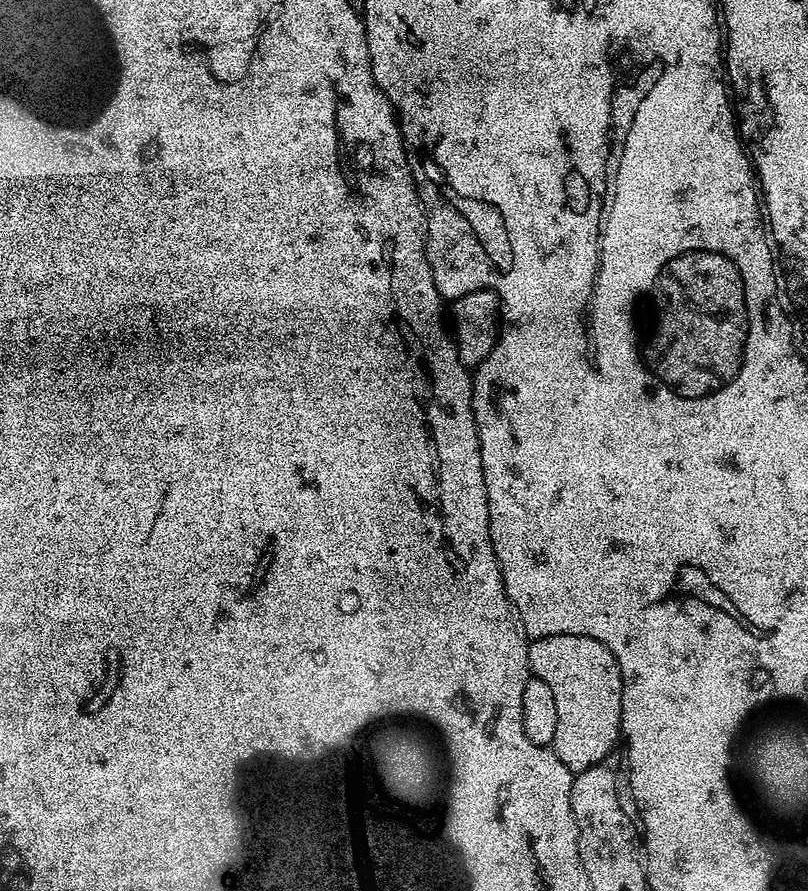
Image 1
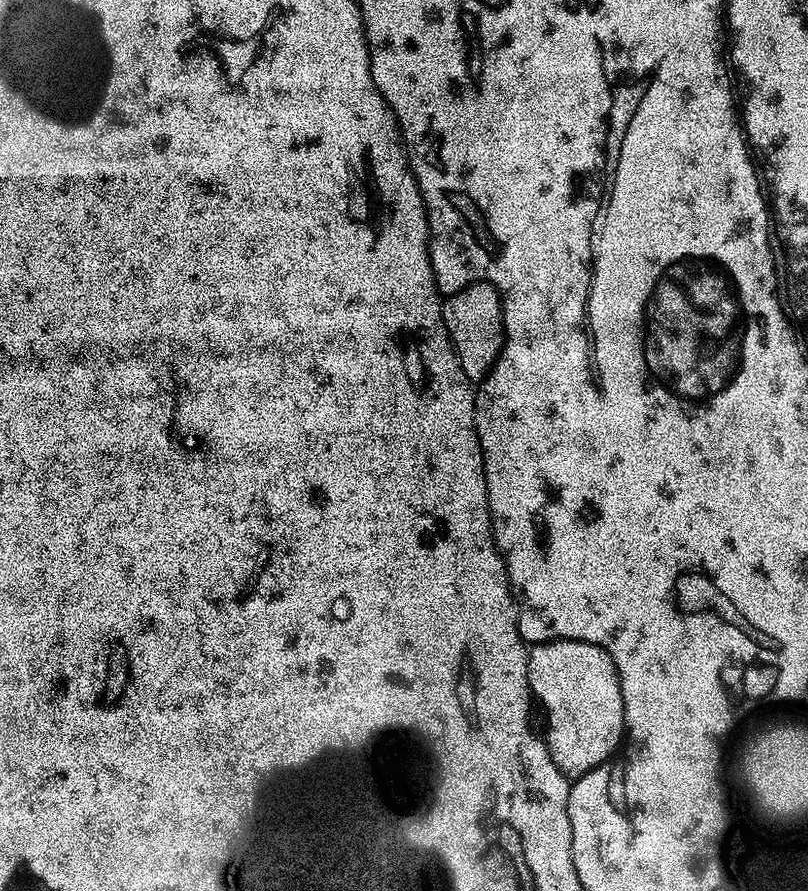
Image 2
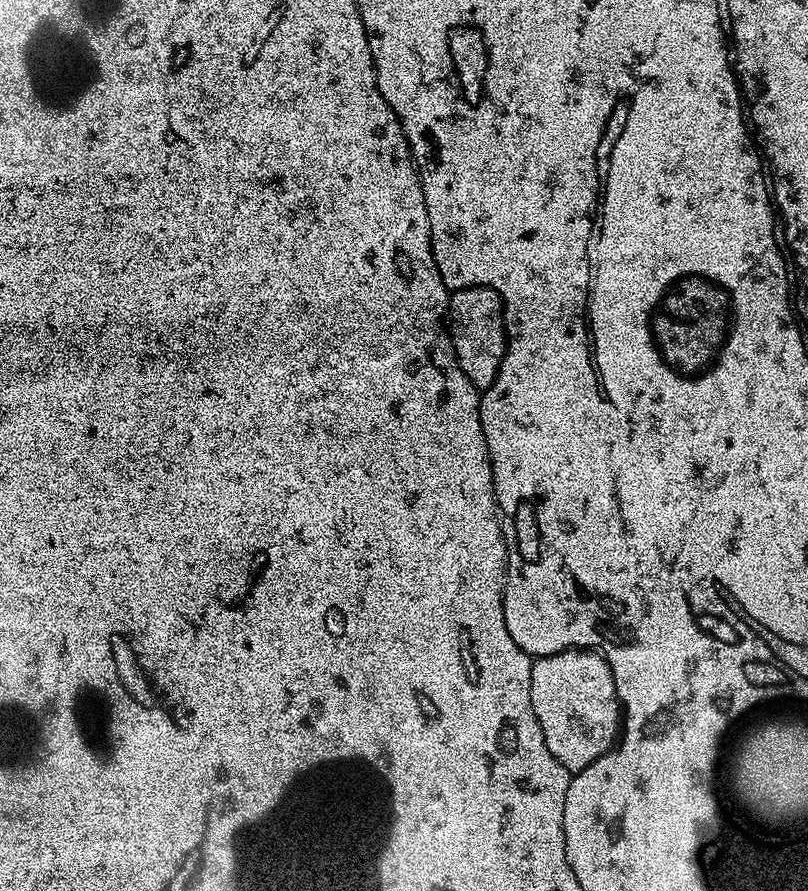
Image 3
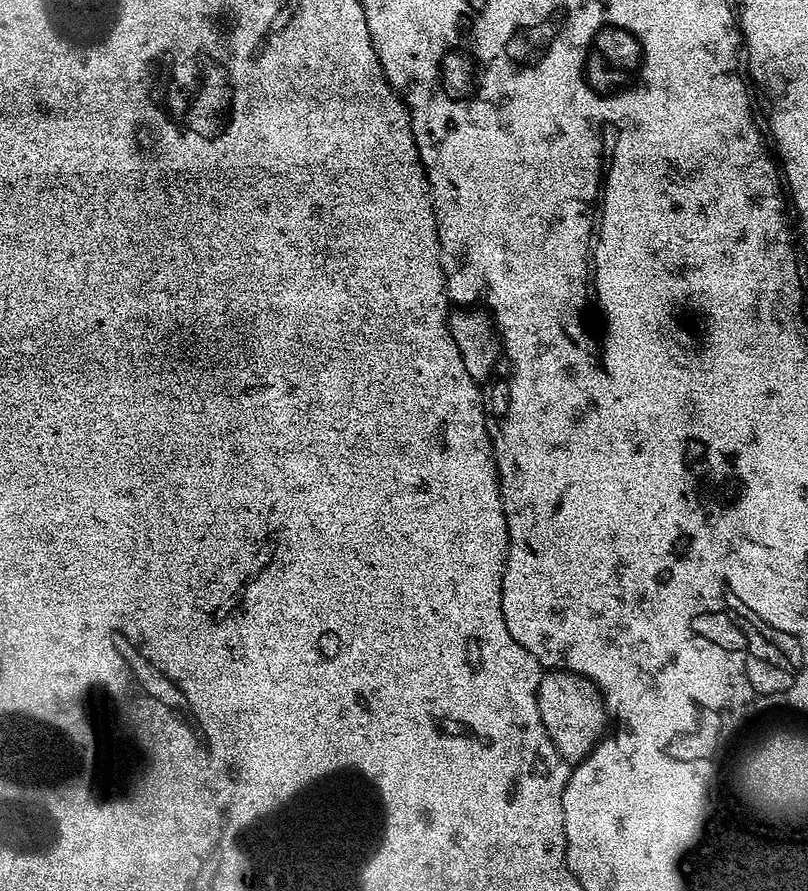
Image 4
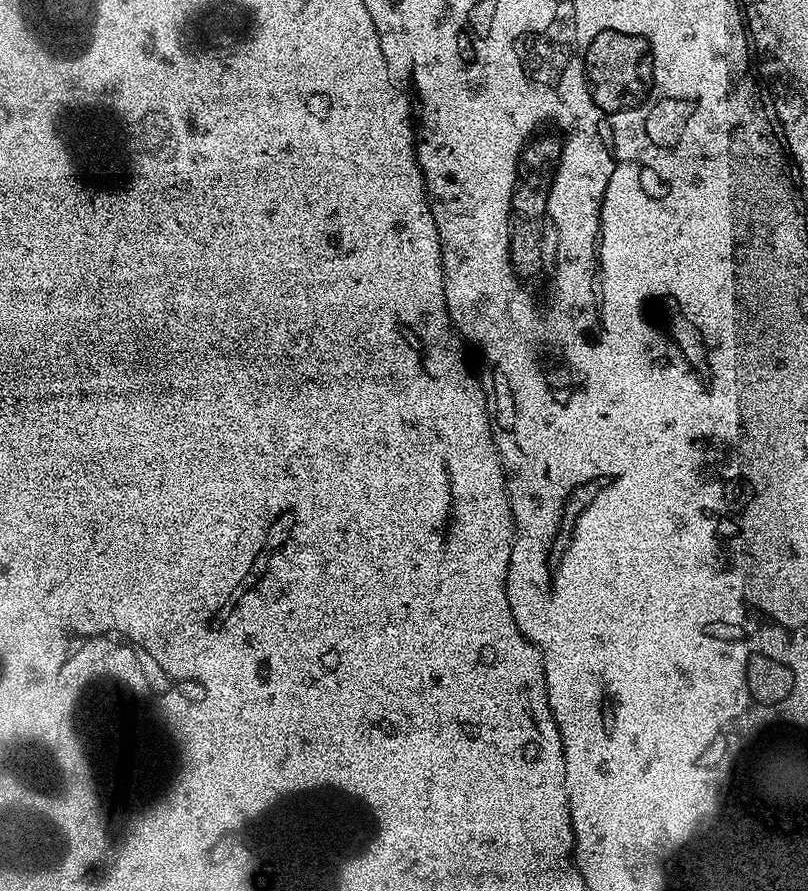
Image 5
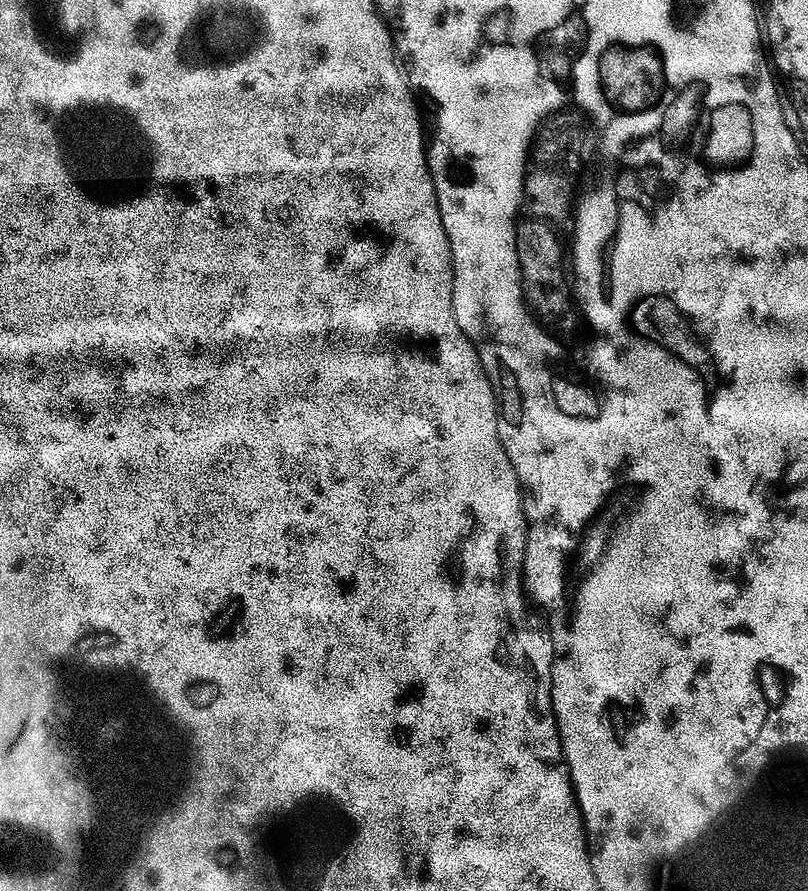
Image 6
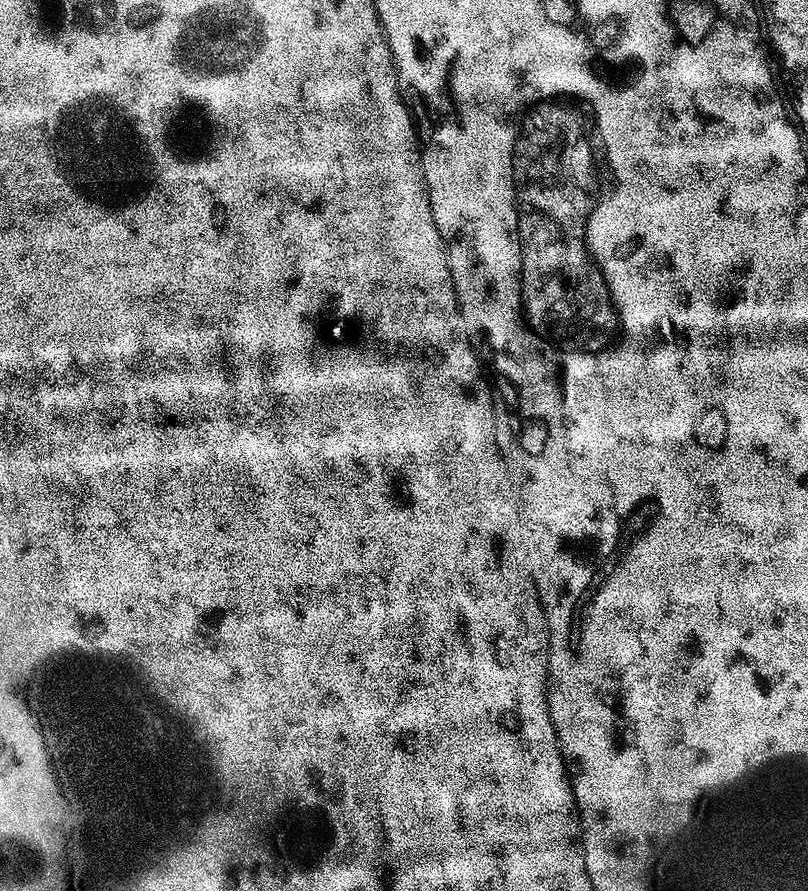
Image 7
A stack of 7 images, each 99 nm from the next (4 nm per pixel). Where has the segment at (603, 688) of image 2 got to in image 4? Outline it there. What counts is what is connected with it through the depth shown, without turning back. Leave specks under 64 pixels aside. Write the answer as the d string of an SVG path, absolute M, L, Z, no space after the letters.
M567 670L545 673L538 690L538 708L543 725L564 760L576 764L584 760L606 732L608 709L596 685L584 676Z

